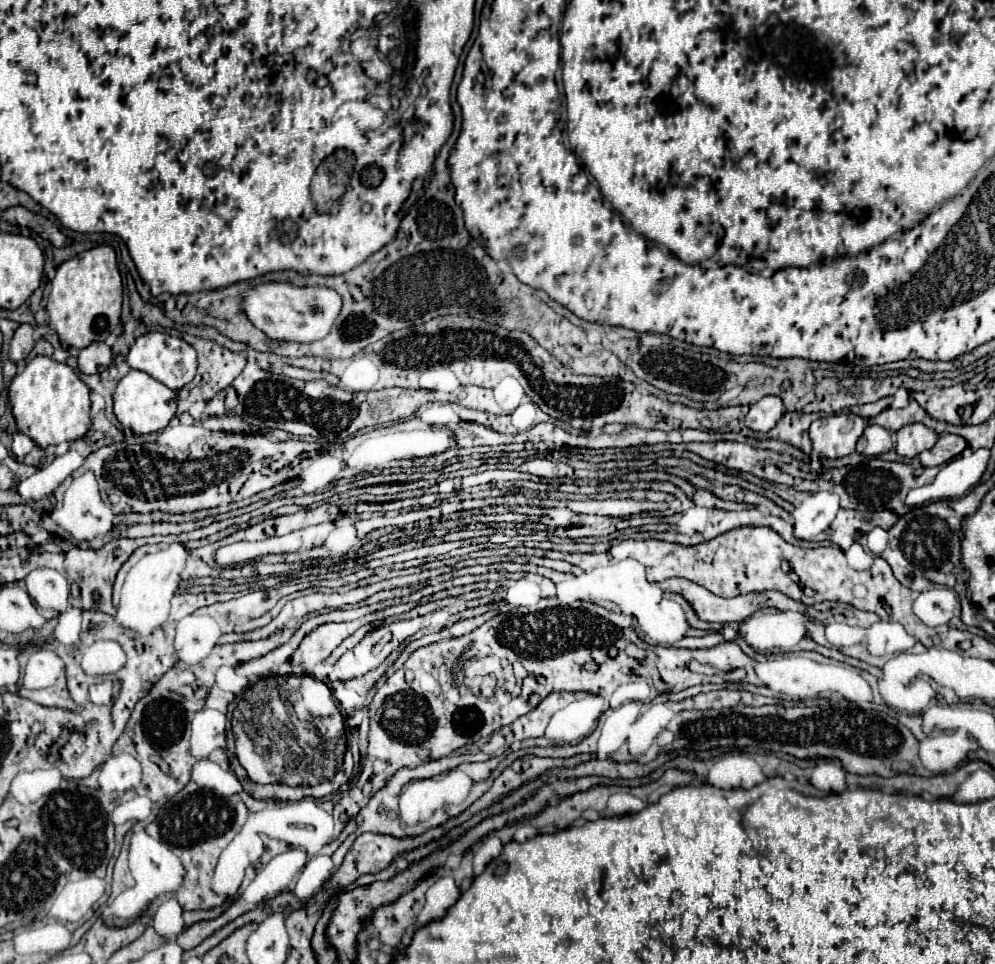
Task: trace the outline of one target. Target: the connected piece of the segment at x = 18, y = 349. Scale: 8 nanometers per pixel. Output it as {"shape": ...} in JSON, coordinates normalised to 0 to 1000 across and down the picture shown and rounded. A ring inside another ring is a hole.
{"shape":[[[21,336],[11,353],[11,361],[9,361],[9,371],[13,378],[17,378],[19,373],[25,373],[31,363],[35,359],[35,351],[33,351],[33,338],[29,336]]]}

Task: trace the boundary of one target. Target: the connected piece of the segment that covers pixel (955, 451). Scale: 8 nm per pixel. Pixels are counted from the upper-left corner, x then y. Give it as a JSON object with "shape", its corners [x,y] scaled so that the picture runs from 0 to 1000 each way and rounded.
{"shape":[[[946,450],[938,467],[930,467],[924,471],[928,483],[946,483],[960,473],[964,473],[972,465],[972,459],[960,450]]]}

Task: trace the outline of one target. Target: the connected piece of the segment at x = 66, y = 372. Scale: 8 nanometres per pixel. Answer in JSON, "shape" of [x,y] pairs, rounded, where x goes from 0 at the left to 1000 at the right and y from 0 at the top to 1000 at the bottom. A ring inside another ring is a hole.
{"shape":[[[35,369],[27,376],[25,384],[13,392],[9,417],[19,448],[27,450],[39,465],[79,456],[91,444],[89,402],[79,394],[73,382],[59,378],[49,369]]]}

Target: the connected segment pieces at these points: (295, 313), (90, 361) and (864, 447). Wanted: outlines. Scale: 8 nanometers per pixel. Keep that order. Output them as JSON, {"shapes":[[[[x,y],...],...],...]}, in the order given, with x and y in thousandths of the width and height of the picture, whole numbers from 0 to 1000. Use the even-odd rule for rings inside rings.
{"shapes":[[[[266,293],[248,299],[244,305],[244,320],[248,330],[272,353],[309,357],[331,346],[335,334],[343,324],[343,307],[337,301],[323,297],[301,299],[290,293]]],[[[93,355],[79,365],[79,384],[83,388],[99,388],[112,378],[112,373],[112,361],[106,355]]],[[[871,442],[867,452],[861,456],[859,469],[869,471],[869,473],[885,473],[897,465],[897,454],[895,448],[889,446],[887,442]]]]}

